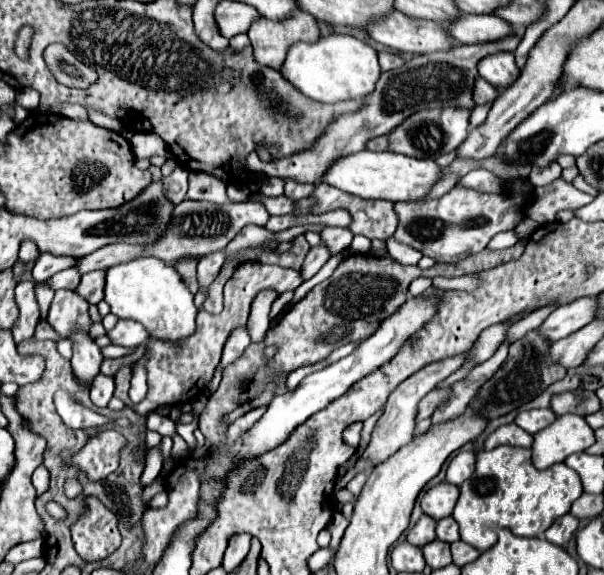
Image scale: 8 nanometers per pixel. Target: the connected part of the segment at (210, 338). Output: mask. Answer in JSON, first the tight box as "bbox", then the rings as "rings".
{"bbox":[114,262,302,416],"rings":[[[246,262],[240,264],[236,274],[224,286],[224,310],[216,316],[208,312],[198,312],[196,332],[182,342],[182,346],[166,346],[164,342],[148,342],[146,348],[146,376],[148,376],[148,396],[142,404],[133,406],[127,394],[127,375],[131,366],[122,367],[114,376],[116,388],[114,396],[120,398],[126,406],[136,410],[140,416],[148,416],[152,410],[168,404],[168,402],[190,402],[202,388],[208,386],[212,370],[218,366],[222,348],[230,332],[238,326],[244,326],[250,314],[250,302],[260,290],[274,288],[282,290],[296,290],[302,284],[296,270],[282,268],[282,266],[268,266],[260,262]]]}

